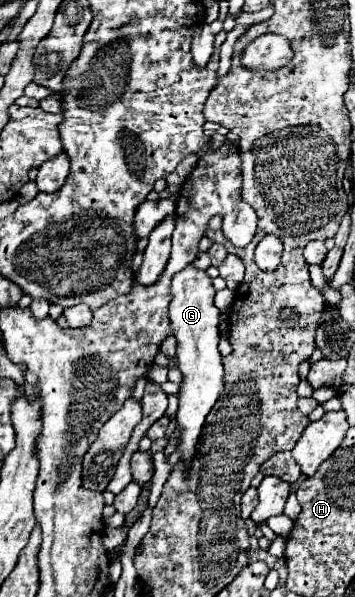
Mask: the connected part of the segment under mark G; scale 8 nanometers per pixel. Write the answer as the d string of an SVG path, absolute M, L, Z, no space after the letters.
M193 263L187 265L183 271L175 273L171 283L173 301L169 307L171 327L177 339L177 359L179 369L183 373L183 383L179 391L179 411L177 411L177 425L183 429L181 441L179 441L179 455L185 465L191 463L191 457L195 453L195 445L201 433L201 427L205 423L207 413L215 405L219 393L223 391L223 365L219 355L219 315L221 311L215 307L213 297L215 289L211 283L211 277L197 269Z

